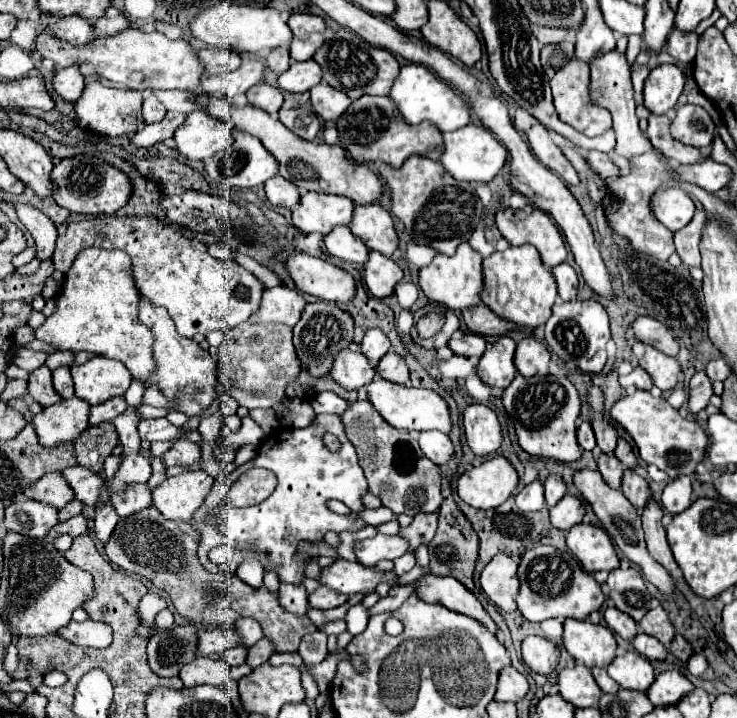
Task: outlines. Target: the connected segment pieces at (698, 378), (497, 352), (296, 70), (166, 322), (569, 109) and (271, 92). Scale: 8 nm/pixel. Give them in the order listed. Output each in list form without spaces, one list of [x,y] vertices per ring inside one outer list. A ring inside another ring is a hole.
[[[700,371],[690,379],[688,409],[696,415],[698,411],[706,409],[706,405],[710,403],[710,397],[712,397],[712,381],[708,379],[708,375],[704,371]]]
[[[504,335],[484,351],[478,363],[478,377],[482,379],[482,383],[500,389],[506,389],[510,385],[516,375],[516,367],[512,363],[514,349],[516,343]]]
[[[308,59],[302,63],[294,61],[290,69],[278,77],[278,85],[280,89],[290,93],[304,93],[310,91],[314,85],[318,85],[320,79],[322,79],[320,65],[316,65],[314,59]]]
[[[140,301],[140,321],[146,323],[152,333],[156,335],[154,343],[154,357],[158,363],[156,373],[150,377],[150,385],[158,387],[164,397],[182,413],[186,415],[200,415],[214,399],[214,385],[216,385],[216,363],[212,361],[210,353],[204,351],[192,339],[178,335],[174,321],[168,313],[160,307],[152,307],[150,301]],[[182,391],[184,395],[178,395]]]
[[[572,59],[566,67],[562,67],[550,81],[552,87],[552,95],[554,95],[554,107],[558,117],[572,125],[576,131],[588,135],[588,137],[596,137],[600,133],[604,133],[610,125],[612,125],[612,117],[608,113],[608,109],[598,107],[592,103],[590,97],[590,69],[588,65],[580,65],[580,61]]]
[[[256,83],[252,89],[248,89],[246,95],[248,95],[248,103],[264,109],[266,113],[276,113],[282,105],[282,91],[266,83]]]

